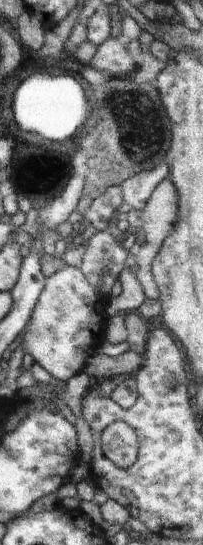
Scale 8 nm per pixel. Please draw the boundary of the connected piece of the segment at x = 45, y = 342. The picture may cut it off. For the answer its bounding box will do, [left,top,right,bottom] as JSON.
[16,265,111,382]

